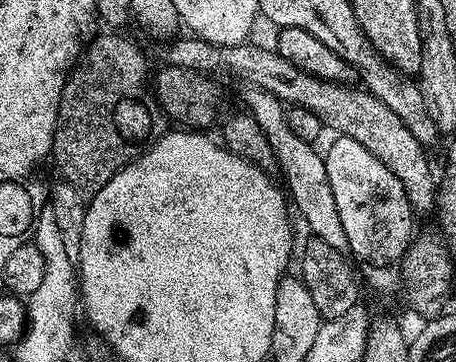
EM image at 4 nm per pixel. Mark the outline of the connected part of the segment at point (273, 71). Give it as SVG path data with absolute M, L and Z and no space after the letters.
M176 37L167 44L168 47L164 51L164 55L169 64L182 69L190 69L201 73L216 73L212 71L229 71L232 75L237 75L240 79L245 79L245 84L261 87L270 93L274 93L285 104L294 107L305 107L310 109L310 113L314 113L323 122L325 128L336 130L337 136L345 135L354 141L358 141L358 145L362 145L366 149L370 149L370 153L374 157L378 157L378 161L382 161L382 165L386 165L388 169L396 177L398 181L402 181L402 189L406 189L406 195L410 201L413 212L417 216L431 216L436 209L436 193L438 190L437 180L432 180L432 167L428 164L428 155L425 144L418 141L418 137L414 137L414 133L410 133L410 129L406 129L406 125L402 121L402 117L398 117L398 113L394 113L394 109L390 109L390 105L386 105L382 101L378 101L378 97L374 97L367 89L359 89L352 85L342 83L328 83L324 79L314 77L310 73L306 73L302 69L298 69L294 65L290 65L290 61L286 61L279 55L275 49L268 51L264 47L251 47L251 42L245 41L236 47L220 47L217 43L207 43L205 39L195 37Z

